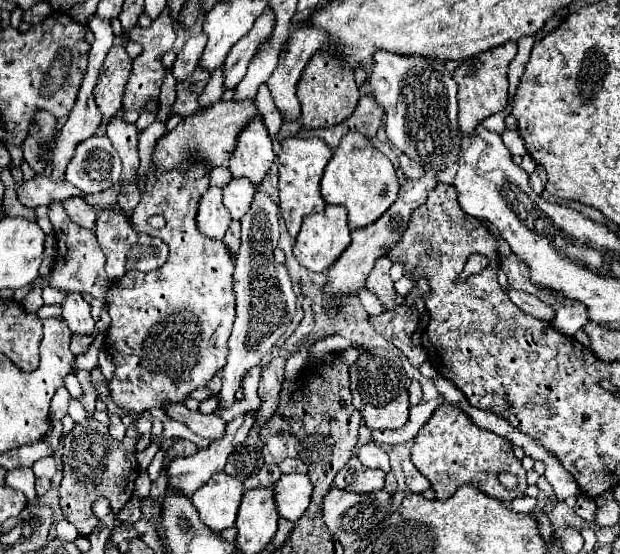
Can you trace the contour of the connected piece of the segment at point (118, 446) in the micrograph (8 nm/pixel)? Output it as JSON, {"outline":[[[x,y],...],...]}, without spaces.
{"outline":[[[86,418],[84,424],[76,424],[74,430],[64,438],[62,460],[64,460],[64,480],[60,484],[60,506],[68,522],[72,522],[82,536],[88,536],[98,518],[92,512],[92,502],[100,496],[108,498],[114,512],[132,498],[134,494],[134,480],[138,476],[136,466],[136,442],[140,434],[136,432],[136,422],[132,422],[126,430],[122,442],[114,440],[108,430],[94,418]]]}

